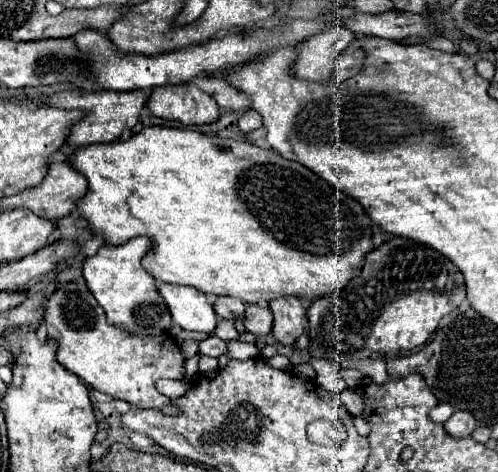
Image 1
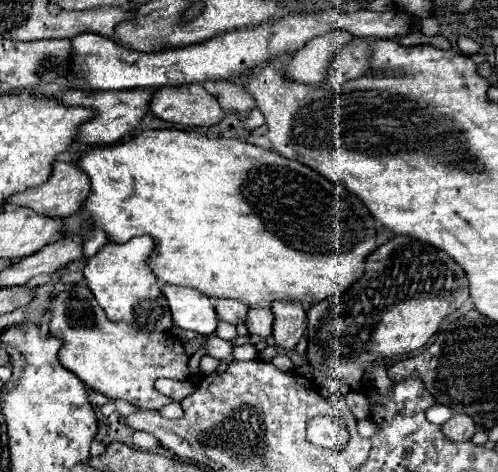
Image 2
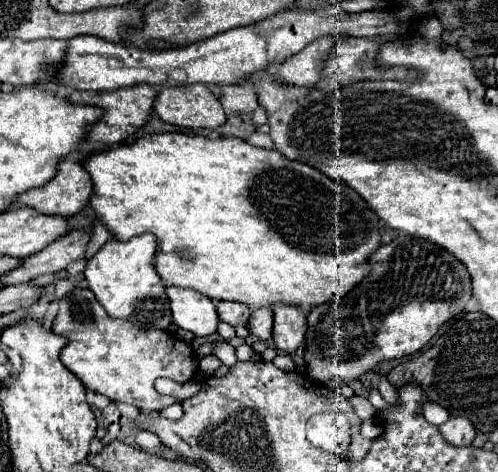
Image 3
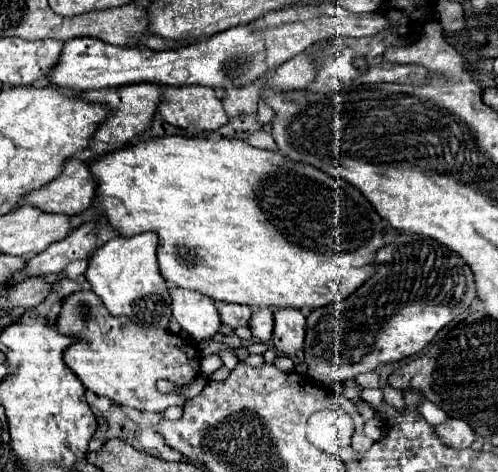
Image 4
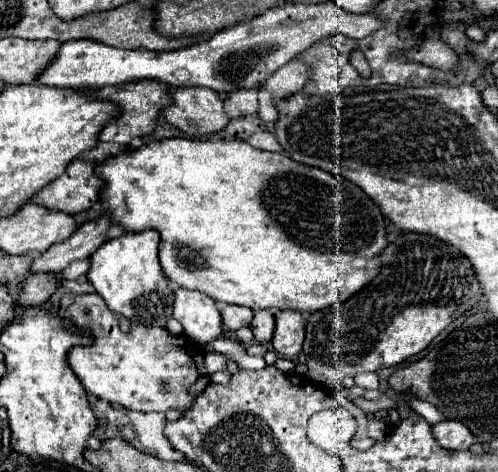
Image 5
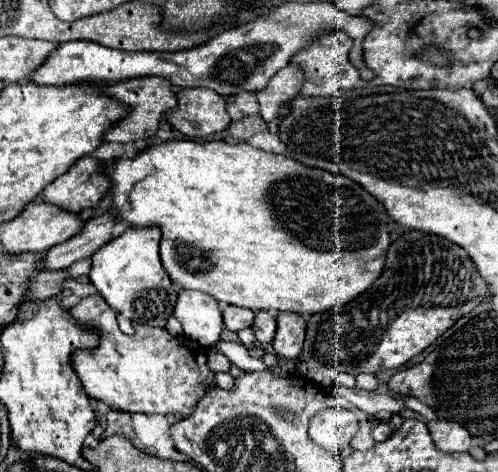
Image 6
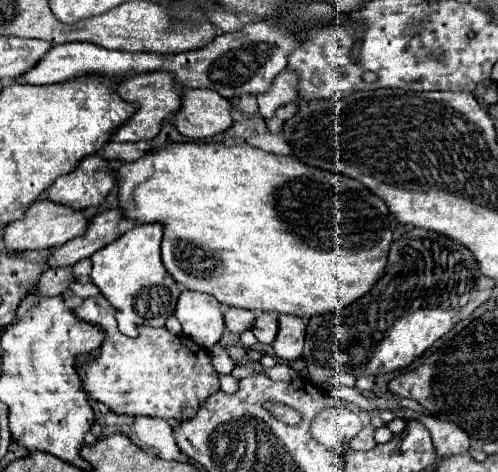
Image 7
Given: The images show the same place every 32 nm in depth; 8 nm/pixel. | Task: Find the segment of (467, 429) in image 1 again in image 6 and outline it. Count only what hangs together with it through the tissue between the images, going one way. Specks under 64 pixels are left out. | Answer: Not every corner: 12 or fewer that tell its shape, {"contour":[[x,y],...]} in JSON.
{"contour":[[450,420],[428,422],[434,442],[444,452],[472,446],[470,432]]}

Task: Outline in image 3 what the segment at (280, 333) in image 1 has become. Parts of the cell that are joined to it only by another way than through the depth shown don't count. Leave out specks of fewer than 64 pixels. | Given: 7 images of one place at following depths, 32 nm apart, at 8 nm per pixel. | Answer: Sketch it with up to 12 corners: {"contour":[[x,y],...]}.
{"contour":[[274,304],[274,344],[294,352],[306,334],[300,306]]}

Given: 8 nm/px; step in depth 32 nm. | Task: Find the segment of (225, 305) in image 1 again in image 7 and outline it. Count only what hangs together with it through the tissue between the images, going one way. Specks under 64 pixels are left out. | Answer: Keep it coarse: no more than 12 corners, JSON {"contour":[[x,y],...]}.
{"contour":[[234,306],[224,312],[224,324],[236,334],[252,328],[256,314]]}

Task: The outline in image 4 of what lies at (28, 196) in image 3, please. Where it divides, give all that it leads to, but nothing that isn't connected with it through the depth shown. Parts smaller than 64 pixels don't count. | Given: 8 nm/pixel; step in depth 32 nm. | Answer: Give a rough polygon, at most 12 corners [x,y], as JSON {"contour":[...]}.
{"contour":[[70,158],[58,178],[20,202],[74,216],[92,204],[96,182]]}

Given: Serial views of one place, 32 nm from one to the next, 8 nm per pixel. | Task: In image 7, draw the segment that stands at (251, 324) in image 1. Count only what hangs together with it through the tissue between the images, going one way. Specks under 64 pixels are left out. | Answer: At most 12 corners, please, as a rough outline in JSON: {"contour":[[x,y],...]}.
{"contour":[[260,312],[252,332],[258,342],[272,344],[278,332],[278,314]]}

